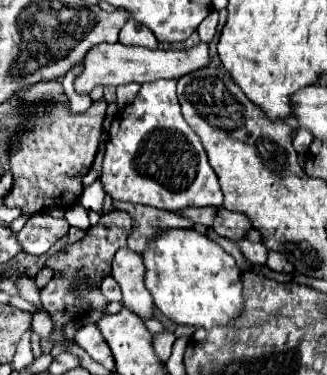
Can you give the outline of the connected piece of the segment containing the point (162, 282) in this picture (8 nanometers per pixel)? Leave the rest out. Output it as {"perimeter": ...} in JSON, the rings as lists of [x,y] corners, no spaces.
{"perimeter":[[[165,230],[157,236],[149,248],[143,252],[145,262],[145,284],[153,296],[155,306],[175,324],[187,324],[195,328],[213,328],[227,326],[233,318],[243,312],[243,284],[241,270],[233,256],[229,256],[217,242],[209,240],[205,234],[195,230]]]}

